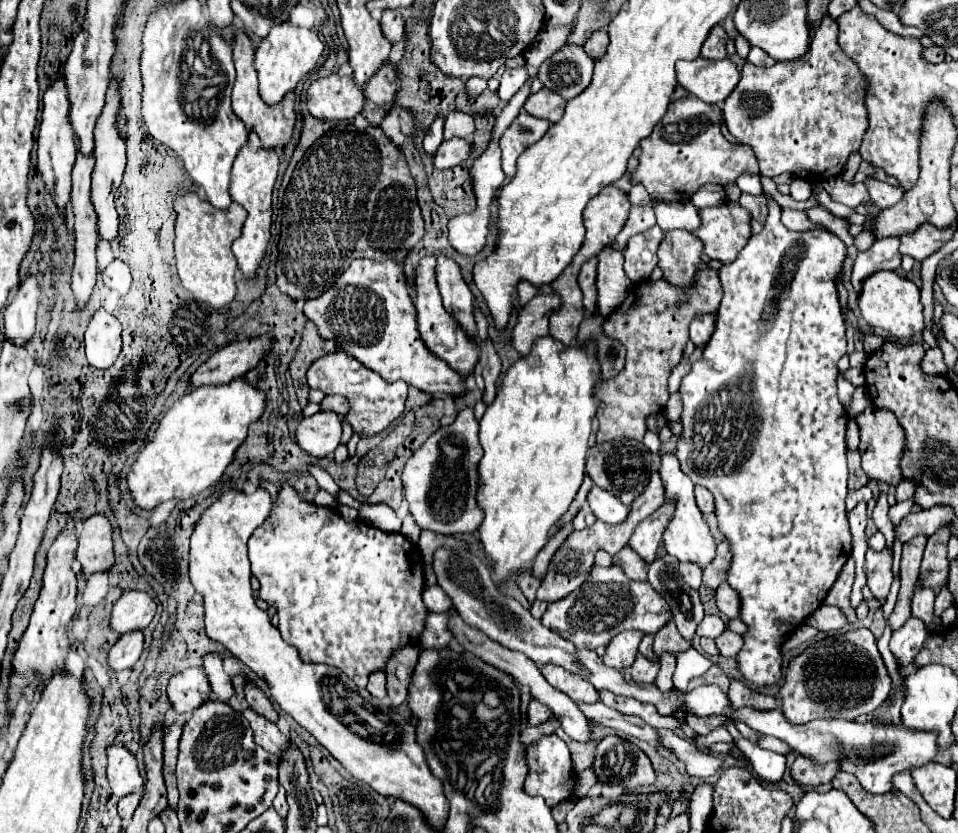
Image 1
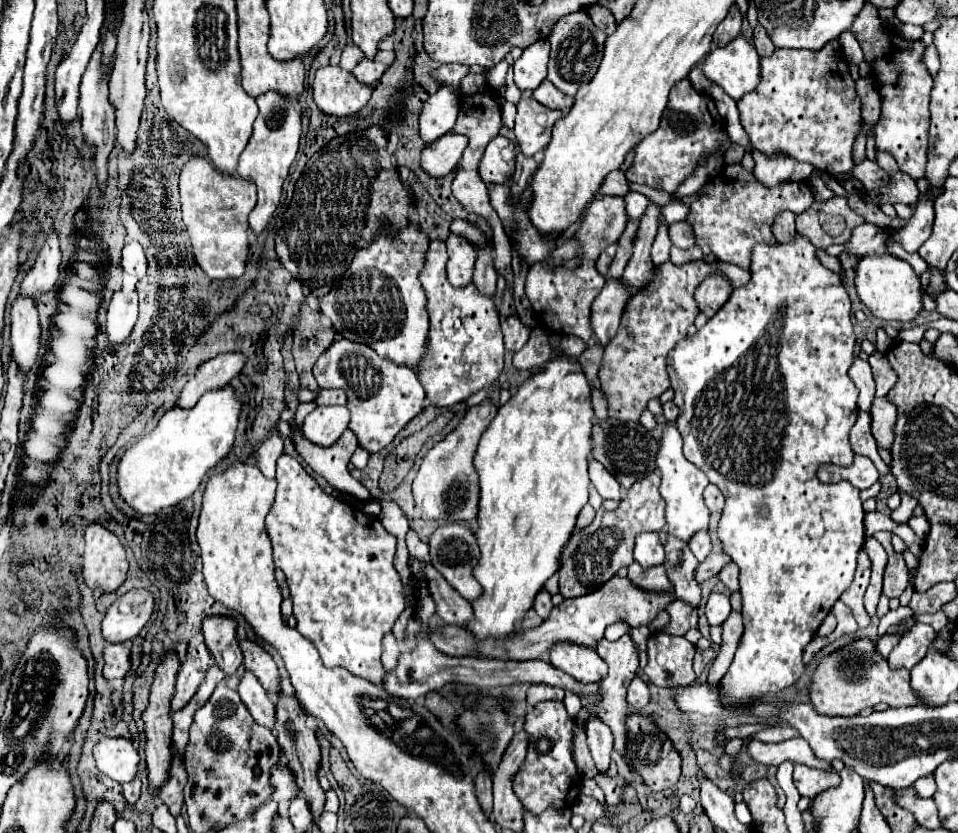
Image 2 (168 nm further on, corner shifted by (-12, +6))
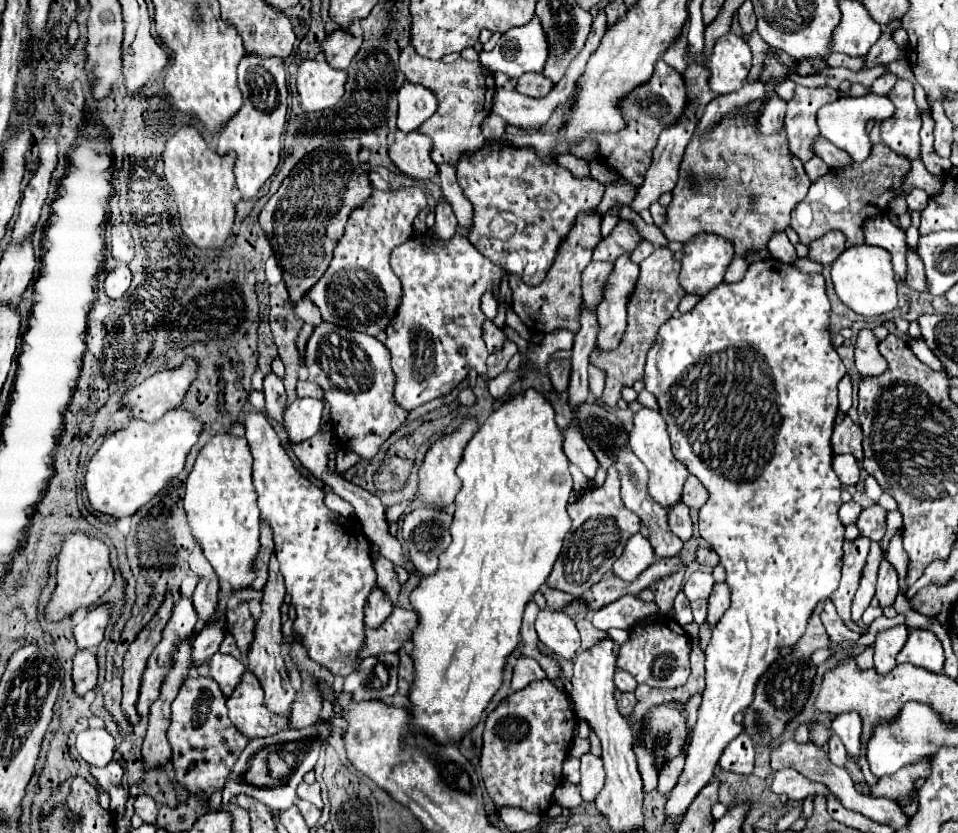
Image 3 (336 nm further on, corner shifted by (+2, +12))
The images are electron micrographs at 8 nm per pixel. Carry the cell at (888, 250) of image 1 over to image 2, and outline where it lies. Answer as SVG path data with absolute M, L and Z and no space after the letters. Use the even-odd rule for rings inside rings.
M920 194L912 218L904 228L896 230L894 238L900 240L900 244L908 252L916 252L928 240L932 232L932 224L934 224L934 200L928 198L928 194Z

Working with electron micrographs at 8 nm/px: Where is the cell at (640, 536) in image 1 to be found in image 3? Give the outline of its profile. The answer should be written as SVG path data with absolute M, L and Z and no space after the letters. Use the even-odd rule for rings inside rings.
M638 532L634 534L626 546L622 556L614 562L614 574L622 580L634 580L644 568L648 568L654 562L654 552L650 542Z

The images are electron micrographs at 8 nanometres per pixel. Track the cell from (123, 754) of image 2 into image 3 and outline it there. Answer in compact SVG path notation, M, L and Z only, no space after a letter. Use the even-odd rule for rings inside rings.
M88 728L88 730L84 730L84 732L78 734L76 748L78 748L80 756L82 756L90 766L100 766L100 768L104 768L106 764L112 762L116 744L114 744L114 736L108 734L104 728L102 728L102 730Z

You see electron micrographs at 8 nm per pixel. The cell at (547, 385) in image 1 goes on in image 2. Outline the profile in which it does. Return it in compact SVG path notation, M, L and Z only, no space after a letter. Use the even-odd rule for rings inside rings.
M566 356L550 360L544 370L528 378L516 396L500 406L498 416L484 432L474 466L480 478L480 502L478 502L478 530L474 532L480 560L474 566L474 578L482 586L478 600L470 602L474 618L464 628L476 638L488 636L498 640L516 634L524 622L526 612L532 608L536 594L544 588L546 580L560 568L560 554L564 544L574 532L578 512L588 502L588 460L592 458L592 418L590 386L576 360Z

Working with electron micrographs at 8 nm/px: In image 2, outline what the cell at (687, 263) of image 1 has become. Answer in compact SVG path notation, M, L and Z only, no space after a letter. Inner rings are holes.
M686 220L670 224L670 226L668 226L668 234L670 234L672 244L678 246L678 248L692 248L692 246L696 246L692 226L690 226Z

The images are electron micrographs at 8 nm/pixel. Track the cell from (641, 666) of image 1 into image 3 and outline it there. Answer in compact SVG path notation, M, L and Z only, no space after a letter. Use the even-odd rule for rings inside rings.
M652 614L630 630L630 640L620 646L616 666L630 672L638 684L648 684L652 688L678 688L684 686L690 676L690 648L690 638L676 620Z

